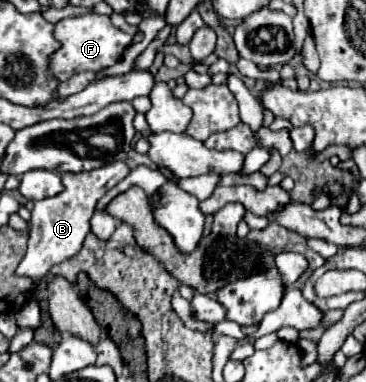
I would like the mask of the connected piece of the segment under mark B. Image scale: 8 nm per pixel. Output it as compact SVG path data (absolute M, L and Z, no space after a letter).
M113 162L99 170L83 172L83 174L63 174L63 186L65 190L53 198L43 198L35 202L35 208L31 212L31 230L29 230L29 246L27 254L17 266L17 276L29 276L33 280L49 274L53 264L59 264L71 256L75 256L85 236L89 234L89 218L95 210L95 204L109 188L119 184L129 174L129 168L125 162Z

